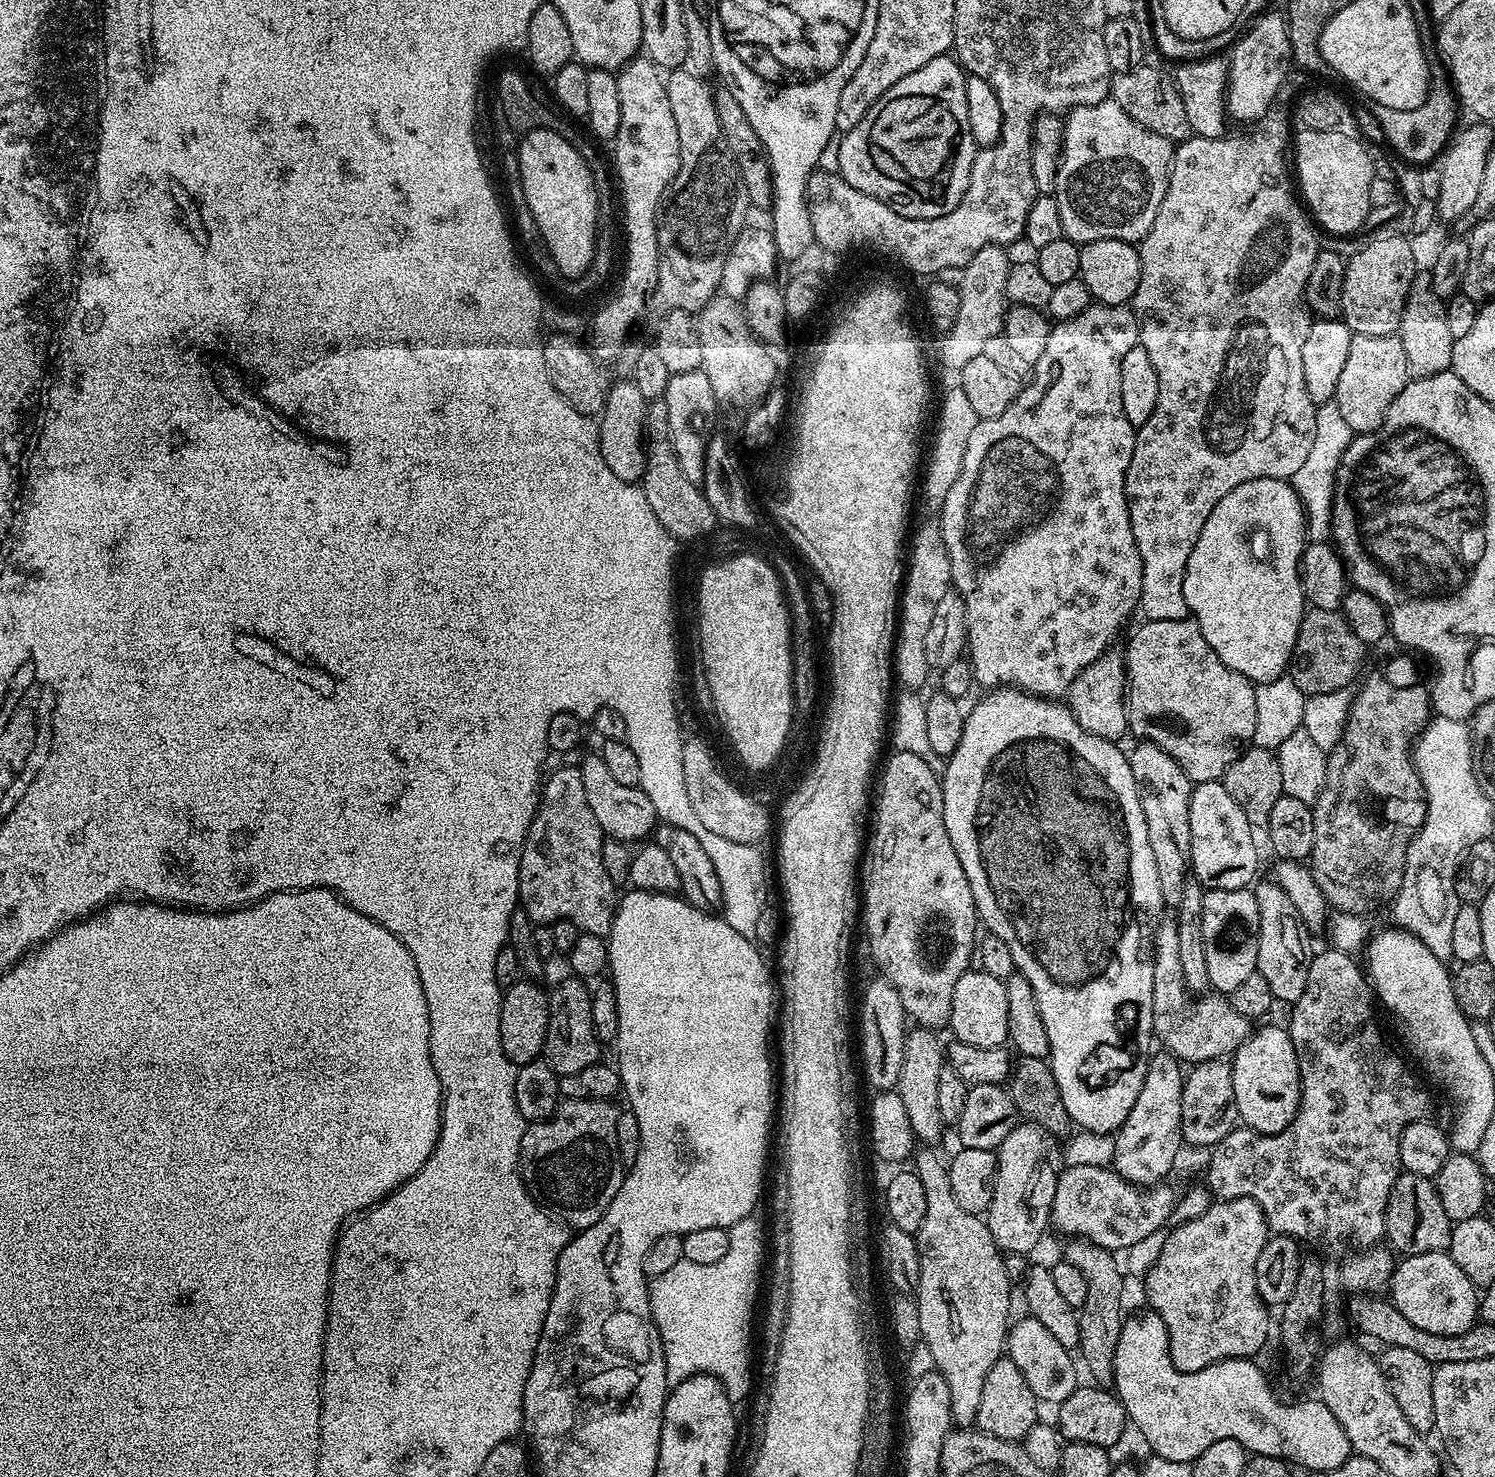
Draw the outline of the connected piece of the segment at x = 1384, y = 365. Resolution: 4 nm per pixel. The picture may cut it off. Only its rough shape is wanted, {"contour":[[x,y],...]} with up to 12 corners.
{"contour":[[1353,335],[1334,402],[1375,432],[1410,379],[1399,335]]}

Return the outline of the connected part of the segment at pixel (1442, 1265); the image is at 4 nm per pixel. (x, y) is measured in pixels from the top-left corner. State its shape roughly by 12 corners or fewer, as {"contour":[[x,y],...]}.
{"contour":[[1448,1252],[1403,1257],[1392,1304],[1418,1330],[1477,1323],[1477,1285]]}

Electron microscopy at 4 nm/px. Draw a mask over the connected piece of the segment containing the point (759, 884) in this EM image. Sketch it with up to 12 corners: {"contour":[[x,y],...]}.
{"contour":[[682,747],[636,748],[639,788],[663,823],[698,838],[722,915],[752,938],[769,907],[755,844],[730,842],[698,819]]}

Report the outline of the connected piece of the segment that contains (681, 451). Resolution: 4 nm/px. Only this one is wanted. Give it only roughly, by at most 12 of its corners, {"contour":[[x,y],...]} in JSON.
{"contour":[[703,370],[671,373],[662,403],[678,466],[701,485],[704,423],[718,401]]}

